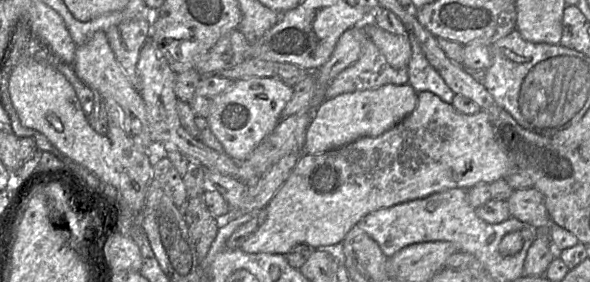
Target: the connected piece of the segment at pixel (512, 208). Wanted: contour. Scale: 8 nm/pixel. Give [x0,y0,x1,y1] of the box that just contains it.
[506,188,550,230]

